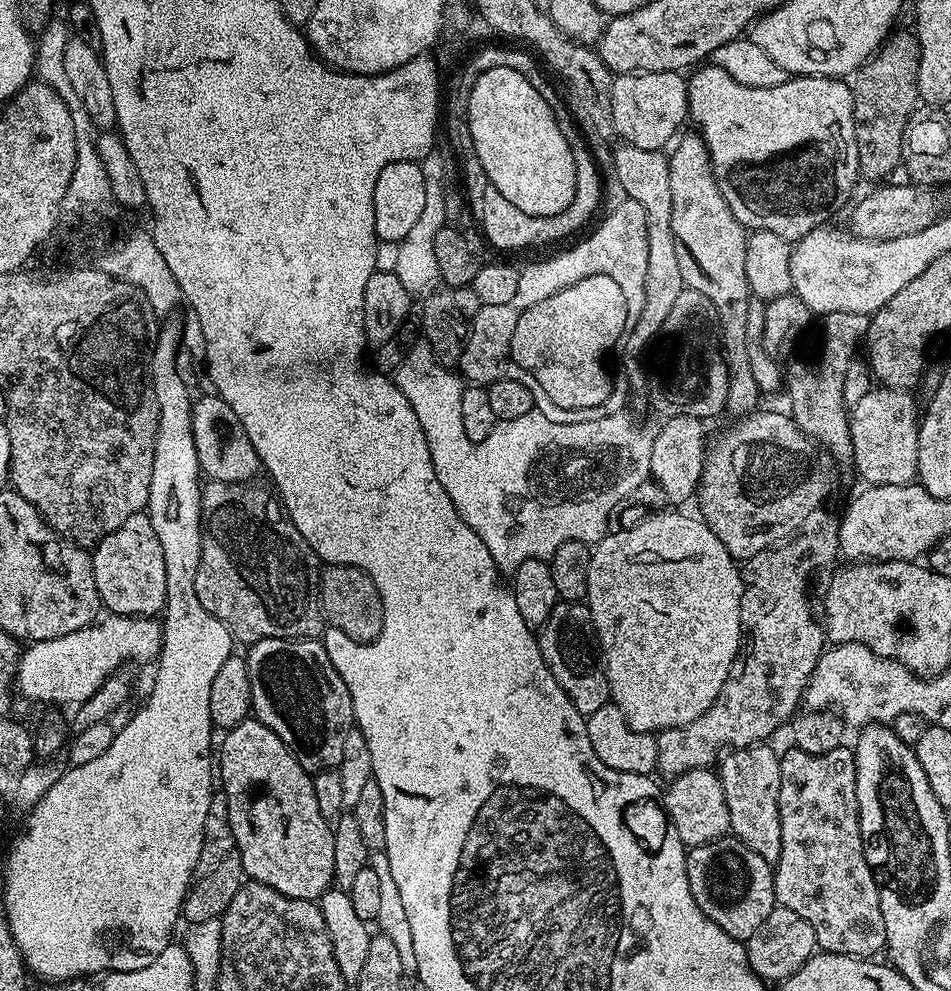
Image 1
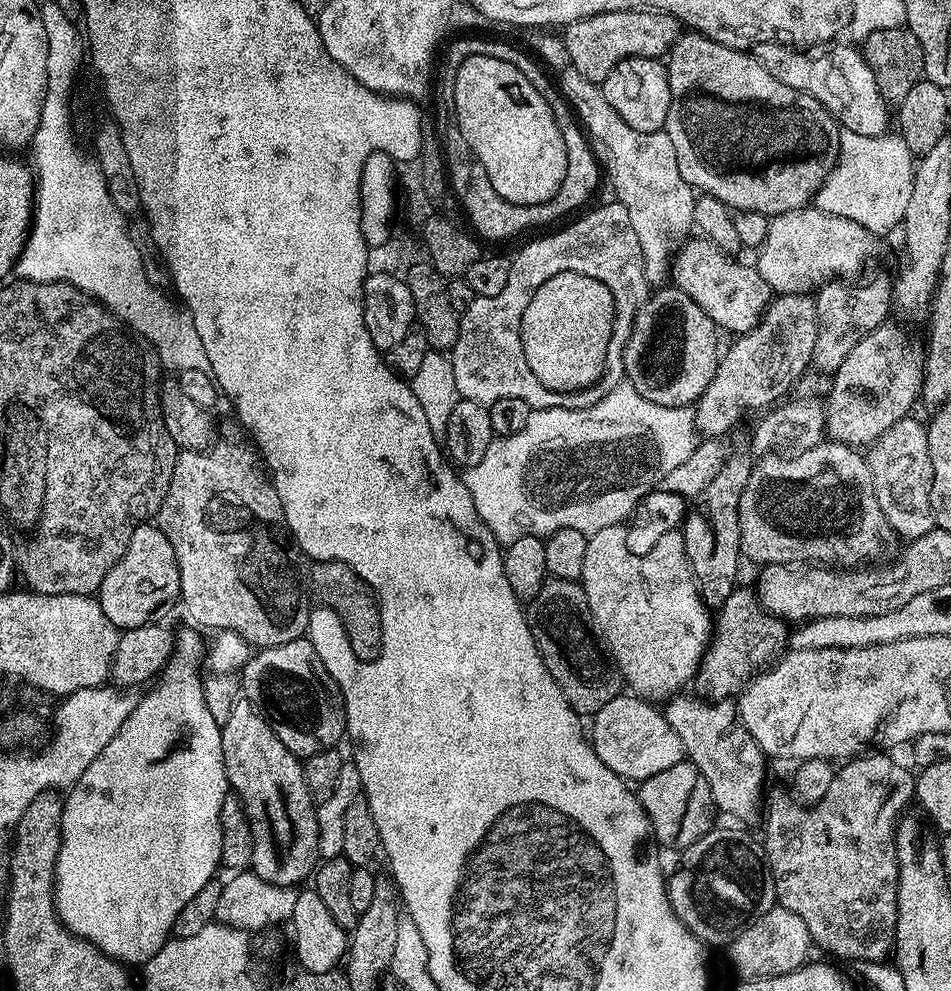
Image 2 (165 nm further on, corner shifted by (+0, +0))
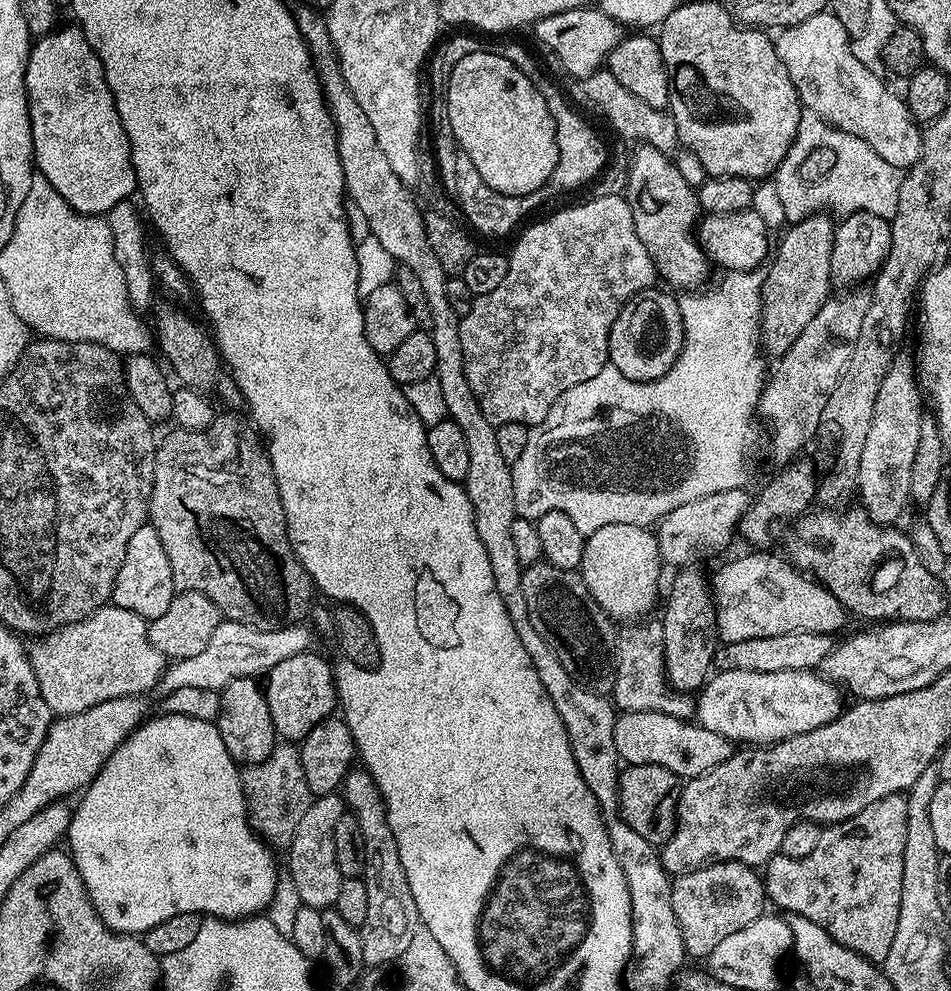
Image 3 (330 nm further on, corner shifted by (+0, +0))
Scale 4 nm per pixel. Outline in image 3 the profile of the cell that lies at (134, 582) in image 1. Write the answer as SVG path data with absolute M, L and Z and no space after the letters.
M145 522L130 537L130 546L126 546L126 559L122 562L122 570L118 570L111 603L122 610L130 610L150 622L158 618L158 614L165 612L173 595L170 558L166 558L166 550L162 547L162 538L158 538L158 530L154 530L151 523Z

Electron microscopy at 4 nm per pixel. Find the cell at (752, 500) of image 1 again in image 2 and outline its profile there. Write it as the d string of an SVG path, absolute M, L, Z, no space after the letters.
M825 442L797 451L795 454L768 454L763 457L761 464L753 467L750 478L744 487L742 498L738 502L738 526L740 527L740 551L745 561L753 560L756 566L765 564L790 564L793 566L803 565L805 562L836 562L840 560L839 567L844 570L852 570L857 566L868 566L880 556L884 548L884 539L890 536L888 523L884 521L882 510L878 506L878 498L874 494L874 478L870 474L870 466L863 455L860 456L855 447L835 442Z

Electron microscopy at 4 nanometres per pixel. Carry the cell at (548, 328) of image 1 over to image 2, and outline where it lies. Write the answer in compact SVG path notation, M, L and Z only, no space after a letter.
M563 271L548 278L535 292L522 318L523 353L531 373L552 392L582 392L586 387L593 387L605 370L615 319L614 298L604 283L578 271Z

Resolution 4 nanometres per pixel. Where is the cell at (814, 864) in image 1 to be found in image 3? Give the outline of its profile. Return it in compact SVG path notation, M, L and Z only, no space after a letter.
M897 794L882 798L878 802L870 802L870 806L866 806L866 810L854 814L854 818L843 820L841 824L827 825L821 831L820 837L818 838L818 846L814 846L814 850L810 850L810 854L806 854L806 858L798 858L795 860L789 856L777 854L767 864L763 865L762 879L767 899L771 903L773 900L781 908L777 908L781 913L810 918L810 922L818 922L818 926L822 926L822 930L826 930L826 934L830 934L830 938L834 938L834 942L842 942L842 946L854 950L859 956L865 956L867 960L873 962L882 962L886 958L886 954L890 954L890 946L894 942L894 930L898 930L898 906L902 906L902 853L904 853L905 847L905 797Z

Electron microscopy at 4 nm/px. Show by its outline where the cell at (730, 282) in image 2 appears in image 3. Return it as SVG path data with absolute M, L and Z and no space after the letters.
M641 143L640 148L632 156L632 165L628 168L628 192L626 199L634 214L634 230L638 230L638 238L642 238L642 246L650 254L653 264L661 281L665 280L667 287L672 290L700 290L709 283L708 268L710 261L700 246L700 241L694 235L698 221L702 216L700 198L697 189L682 178L675 165L673 157L667 152L659 152L647 143Z

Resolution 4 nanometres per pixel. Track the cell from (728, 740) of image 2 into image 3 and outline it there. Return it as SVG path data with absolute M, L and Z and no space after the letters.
M641 618L628 622L616 637L616 677L610 699L621 713L661 712L679 720L691 721L696 715L695 699L666 683L664 675L664 625L659 619Z

